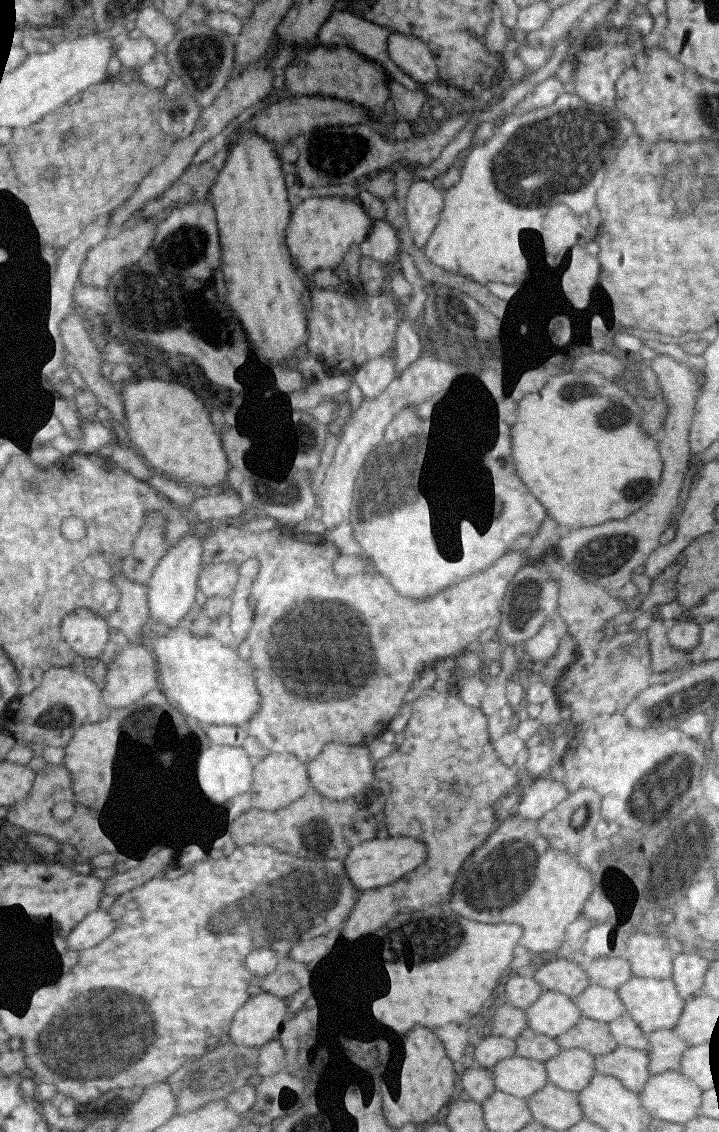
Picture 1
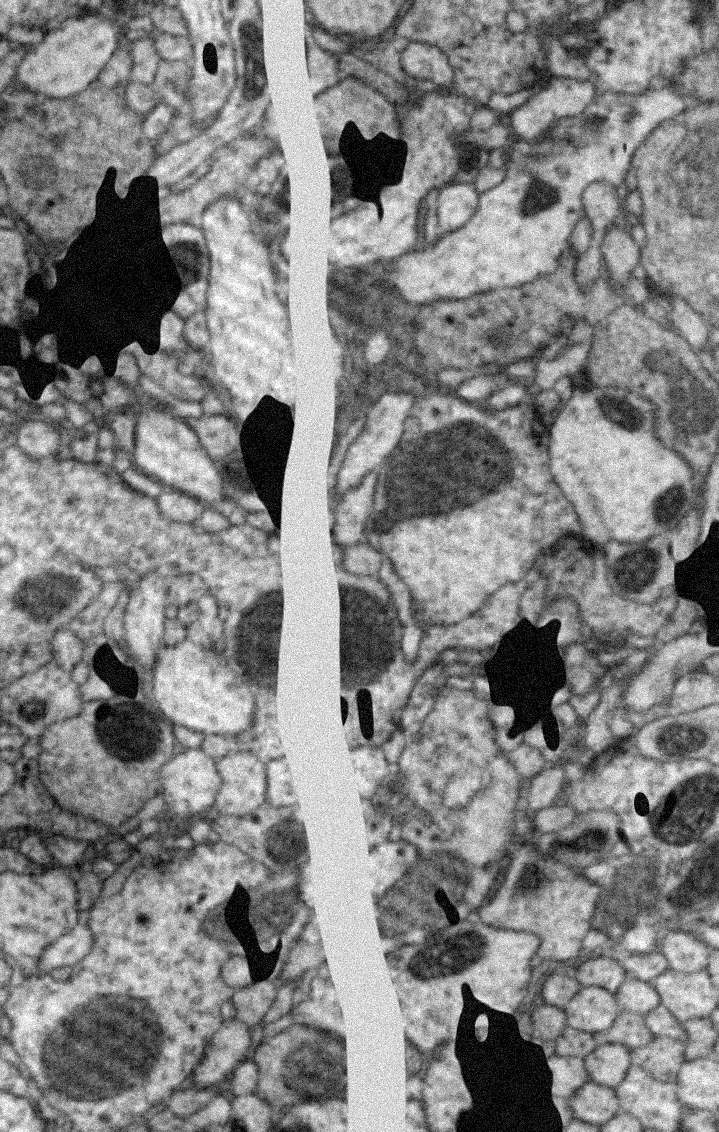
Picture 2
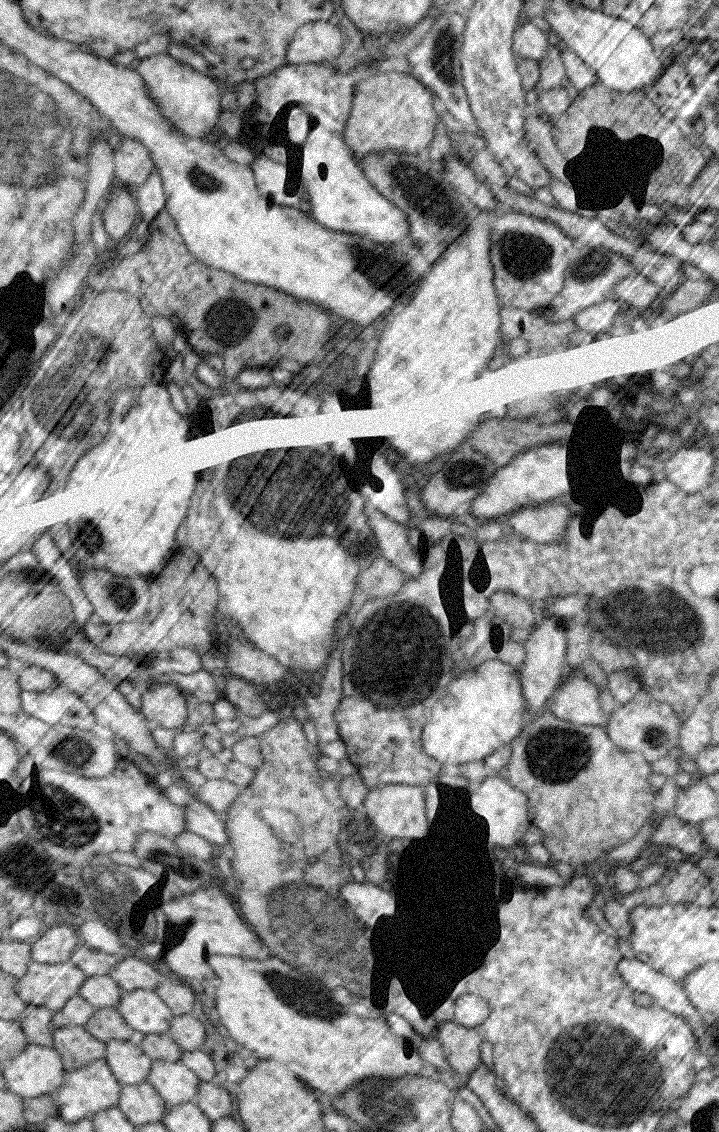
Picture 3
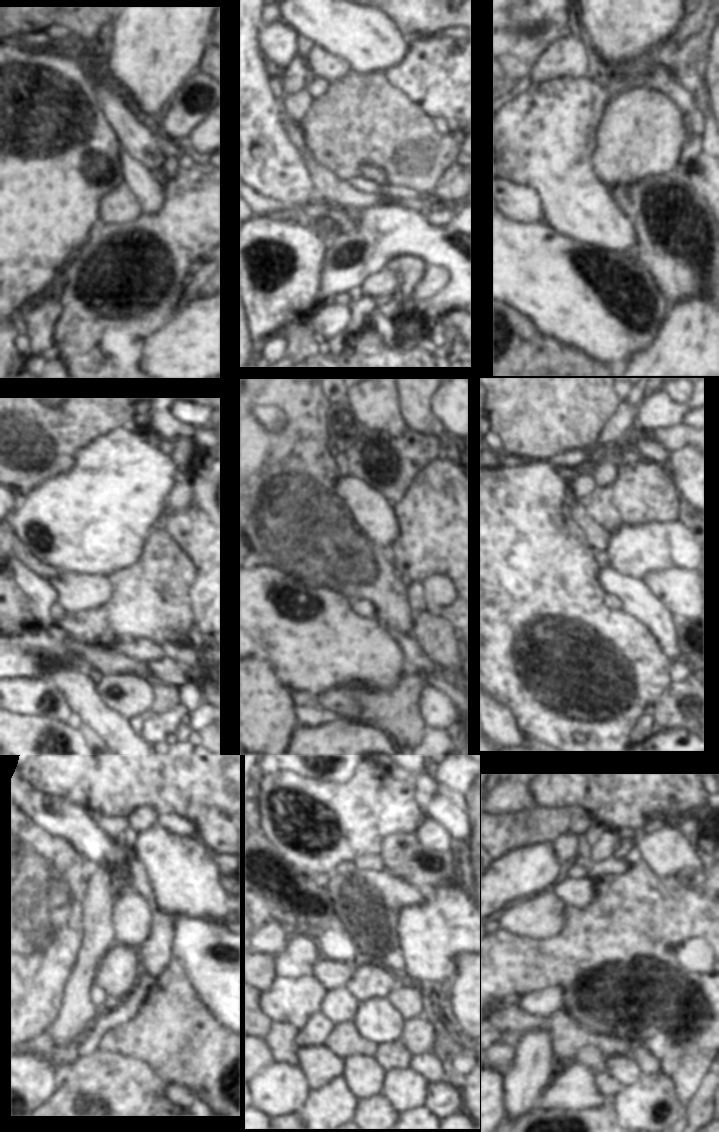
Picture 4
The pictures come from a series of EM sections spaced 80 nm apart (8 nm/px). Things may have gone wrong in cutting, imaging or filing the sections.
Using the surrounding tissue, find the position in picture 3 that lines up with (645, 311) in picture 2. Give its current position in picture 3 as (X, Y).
(101, 290)

